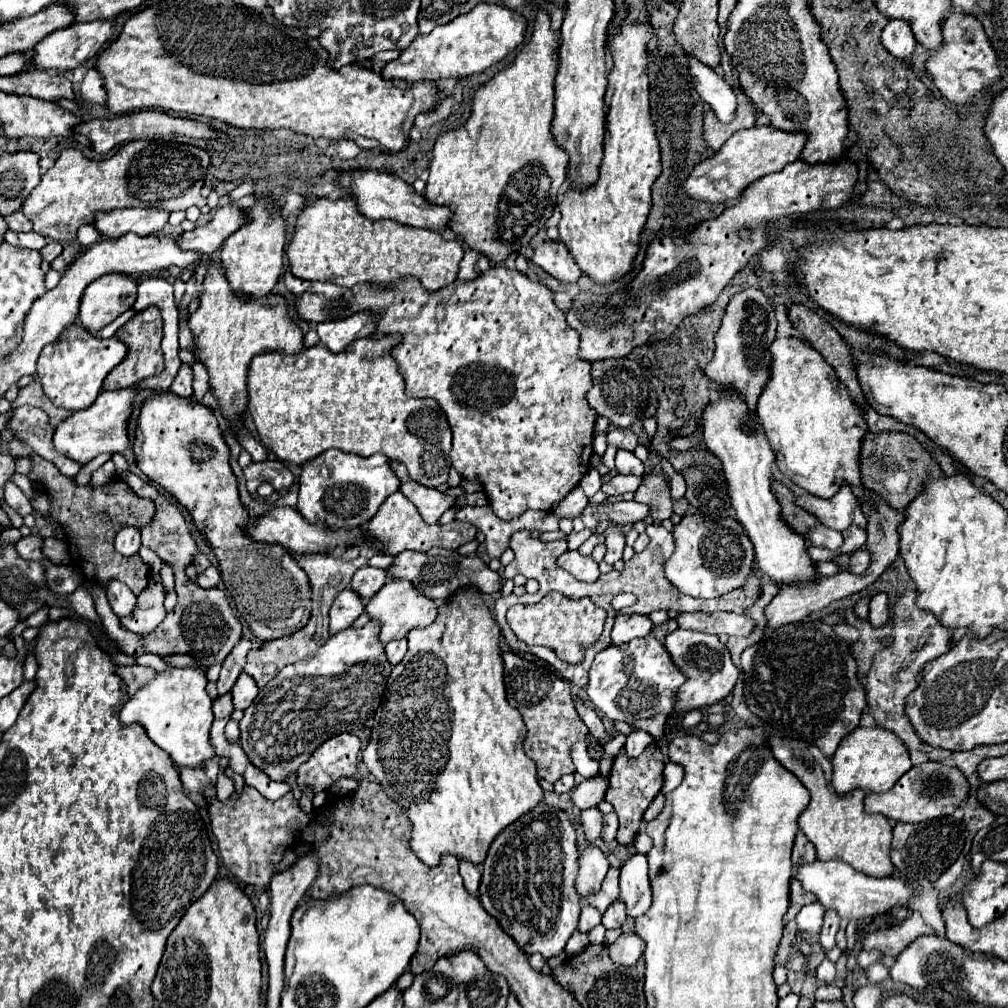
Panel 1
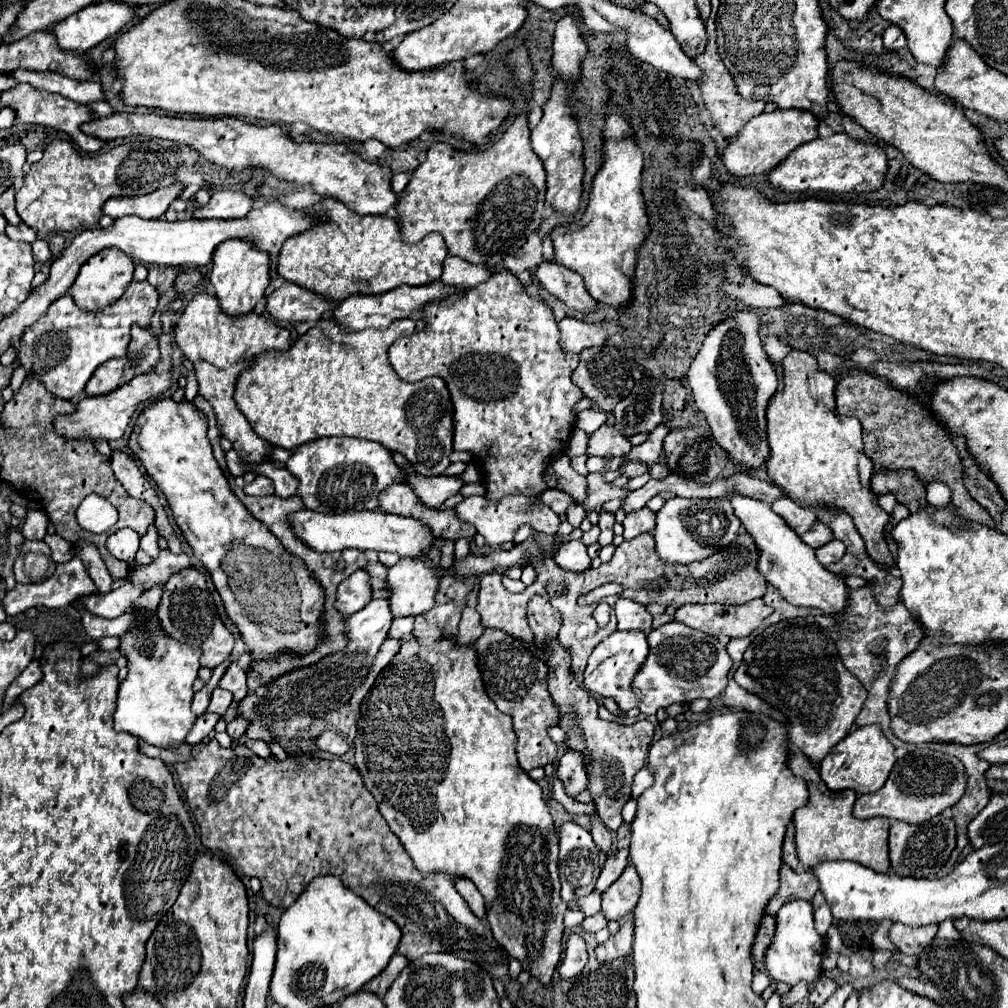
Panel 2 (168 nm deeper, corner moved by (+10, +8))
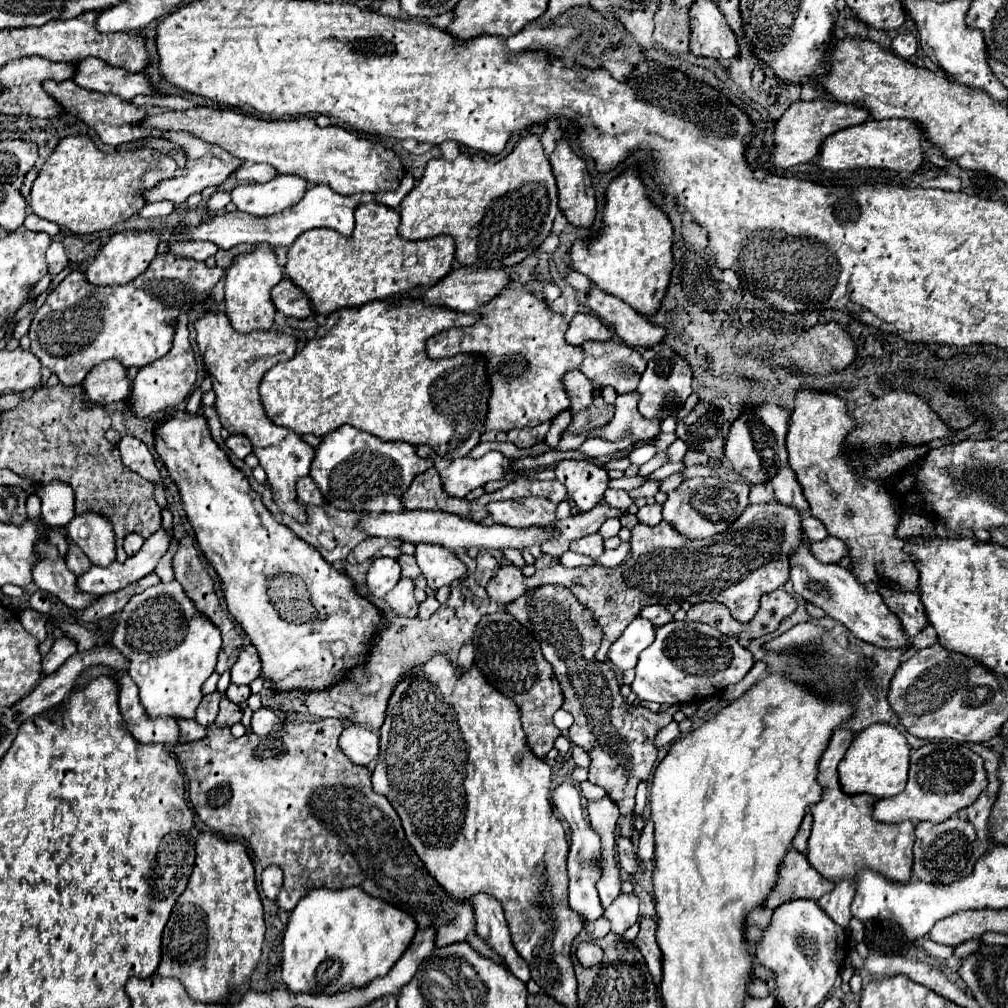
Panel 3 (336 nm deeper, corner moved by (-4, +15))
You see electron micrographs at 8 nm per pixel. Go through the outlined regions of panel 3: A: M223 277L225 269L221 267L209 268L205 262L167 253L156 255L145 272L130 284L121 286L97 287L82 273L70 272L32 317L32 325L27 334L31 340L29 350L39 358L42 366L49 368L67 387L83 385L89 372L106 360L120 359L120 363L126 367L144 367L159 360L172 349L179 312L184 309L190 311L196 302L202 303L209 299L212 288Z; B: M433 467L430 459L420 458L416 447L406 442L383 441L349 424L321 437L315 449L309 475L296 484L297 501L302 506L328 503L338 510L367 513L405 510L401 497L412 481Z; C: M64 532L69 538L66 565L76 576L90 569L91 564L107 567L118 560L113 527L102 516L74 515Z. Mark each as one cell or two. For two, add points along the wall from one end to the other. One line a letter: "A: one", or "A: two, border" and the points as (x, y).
A: one
B: two, border (309, 474), (318, 488), (325, 502)
C: two, border (69, 541), (73, 541), (91, 563)

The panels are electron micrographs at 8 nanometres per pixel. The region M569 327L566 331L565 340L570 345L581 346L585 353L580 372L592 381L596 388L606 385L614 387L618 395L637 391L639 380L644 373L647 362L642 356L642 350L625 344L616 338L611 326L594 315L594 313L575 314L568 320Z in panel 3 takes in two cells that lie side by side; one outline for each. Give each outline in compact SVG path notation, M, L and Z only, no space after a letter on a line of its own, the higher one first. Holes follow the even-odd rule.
M594 313L575 314L568 320L569 327L566 331L565 340L570 345L582 346L590 340L608 341L615 338L611 326L594 315Z
M616 337L608 341L590 340L581 347L585 355L579 370L592 381L596 388L610 385L618 395L637 391L639 380L647 365L640 348L629 346Z

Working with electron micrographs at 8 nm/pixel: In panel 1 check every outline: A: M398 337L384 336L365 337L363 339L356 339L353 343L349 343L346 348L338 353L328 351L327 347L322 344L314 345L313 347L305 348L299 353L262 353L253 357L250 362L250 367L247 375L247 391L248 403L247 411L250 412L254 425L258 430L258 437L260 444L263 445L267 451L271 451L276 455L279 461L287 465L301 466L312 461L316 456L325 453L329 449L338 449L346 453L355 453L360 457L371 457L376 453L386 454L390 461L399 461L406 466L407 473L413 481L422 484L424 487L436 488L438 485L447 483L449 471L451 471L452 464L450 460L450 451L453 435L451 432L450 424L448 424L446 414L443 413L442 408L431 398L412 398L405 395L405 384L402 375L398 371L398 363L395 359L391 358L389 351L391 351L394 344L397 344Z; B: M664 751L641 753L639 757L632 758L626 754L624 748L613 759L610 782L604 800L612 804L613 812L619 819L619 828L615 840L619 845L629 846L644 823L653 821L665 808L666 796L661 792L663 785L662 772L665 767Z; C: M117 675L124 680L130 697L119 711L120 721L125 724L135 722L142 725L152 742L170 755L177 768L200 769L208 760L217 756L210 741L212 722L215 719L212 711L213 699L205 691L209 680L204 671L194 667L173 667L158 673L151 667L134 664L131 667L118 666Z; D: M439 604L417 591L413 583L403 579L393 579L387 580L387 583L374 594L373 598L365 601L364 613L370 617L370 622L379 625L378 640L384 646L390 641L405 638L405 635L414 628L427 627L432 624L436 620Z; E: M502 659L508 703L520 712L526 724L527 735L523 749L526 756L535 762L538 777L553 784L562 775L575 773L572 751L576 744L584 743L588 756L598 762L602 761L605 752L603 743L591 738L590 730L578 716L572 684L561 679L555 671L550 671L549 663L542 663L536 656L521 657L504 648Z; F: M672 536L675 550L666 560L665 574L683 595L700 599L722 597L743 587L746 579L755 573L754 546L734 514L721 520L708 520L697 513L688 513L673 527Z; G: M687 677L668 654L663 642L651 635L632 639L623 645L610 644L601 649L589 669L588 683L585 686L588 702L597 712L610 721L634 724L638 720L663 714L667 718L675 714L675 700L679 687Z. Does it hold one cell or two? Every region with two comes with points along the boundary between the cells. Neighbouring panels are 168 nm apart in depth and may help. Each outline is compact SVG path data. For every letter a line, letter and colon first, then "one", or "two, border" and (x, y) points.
A: one
B: two, border (660, 791), (645, 809), (642, 815), (644, 822)
C: two, border (159, 674), (145, 683), (131, 698)
D: one
E: one
F: one
G: one

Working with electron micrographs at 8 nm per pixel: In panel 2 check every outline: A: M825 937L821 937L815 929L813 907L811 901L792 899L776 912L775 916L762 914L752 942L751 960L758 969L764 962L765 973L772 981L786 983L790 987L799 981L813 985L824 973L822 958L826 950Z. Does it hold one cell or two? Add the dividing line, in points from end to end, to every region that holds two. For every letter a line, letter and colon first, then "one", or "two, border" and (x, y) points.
A: two, border (774, 916), (775, 929), (763, 955), (764, 961)

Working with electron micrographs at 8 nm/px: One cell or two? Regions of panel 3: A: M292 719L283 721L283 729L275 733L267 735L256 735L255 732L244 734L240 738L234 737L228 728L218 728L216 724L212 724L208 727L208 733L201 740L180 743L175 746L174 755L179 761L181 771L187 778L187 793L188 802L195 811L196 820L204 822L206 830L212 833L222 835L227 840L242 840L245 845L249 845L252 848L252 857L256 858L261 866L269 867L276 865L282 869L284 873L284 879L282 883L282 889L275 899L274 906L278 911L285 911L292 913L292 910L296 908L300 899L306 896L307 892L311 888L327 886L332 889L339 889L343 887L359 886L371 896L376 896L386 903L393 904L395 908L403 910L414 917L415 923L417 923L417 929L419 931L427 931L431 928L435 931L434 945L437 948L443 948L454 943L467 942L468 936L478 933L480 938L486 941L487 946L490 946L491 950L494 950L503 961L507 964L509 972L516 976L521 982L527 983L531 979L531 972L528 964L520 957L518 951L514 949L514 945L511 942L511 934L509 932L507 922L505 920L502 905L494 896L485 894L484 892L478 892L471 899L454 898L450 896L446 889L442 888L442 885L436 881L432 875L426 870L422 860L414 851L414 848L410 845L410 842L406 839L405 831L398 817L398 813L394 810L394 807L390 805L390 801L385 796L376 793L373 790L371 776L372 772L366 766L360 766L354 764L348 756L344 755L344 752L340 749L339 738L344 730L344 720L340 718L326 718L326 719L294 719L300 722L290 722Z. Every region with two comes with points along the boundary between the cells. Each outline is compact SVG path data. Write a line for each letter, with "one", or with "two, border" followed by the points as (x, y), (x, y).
A: two, border (471, 899), (474, 916), (476, 932)

